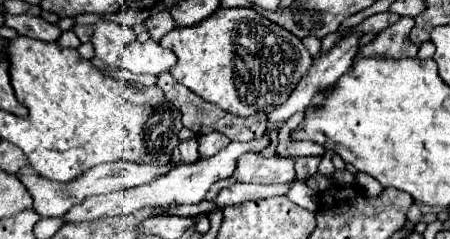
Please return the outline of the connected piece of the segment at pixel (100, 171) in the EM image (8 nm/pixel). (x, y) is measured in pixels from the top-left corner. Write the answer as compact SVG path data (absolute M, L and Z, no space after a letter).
M106 162L100 166L94 166L92 170L86 170L84 174L80 174L78 178L74 178L72 182L52 182L48 178L40 178L40 176L20 176L22 184L28 188L28 192L34 198L34 210L40 216L64 216L72 206L84 202L88 196L94 194L110 194L116 190L128 190L128 188L136 188L142 184L152 182L154 178L158 178L160 174L168 174L168 170L172 170L172 164L164 164L164 166L152 166L152 164L136 164L136 162Z

